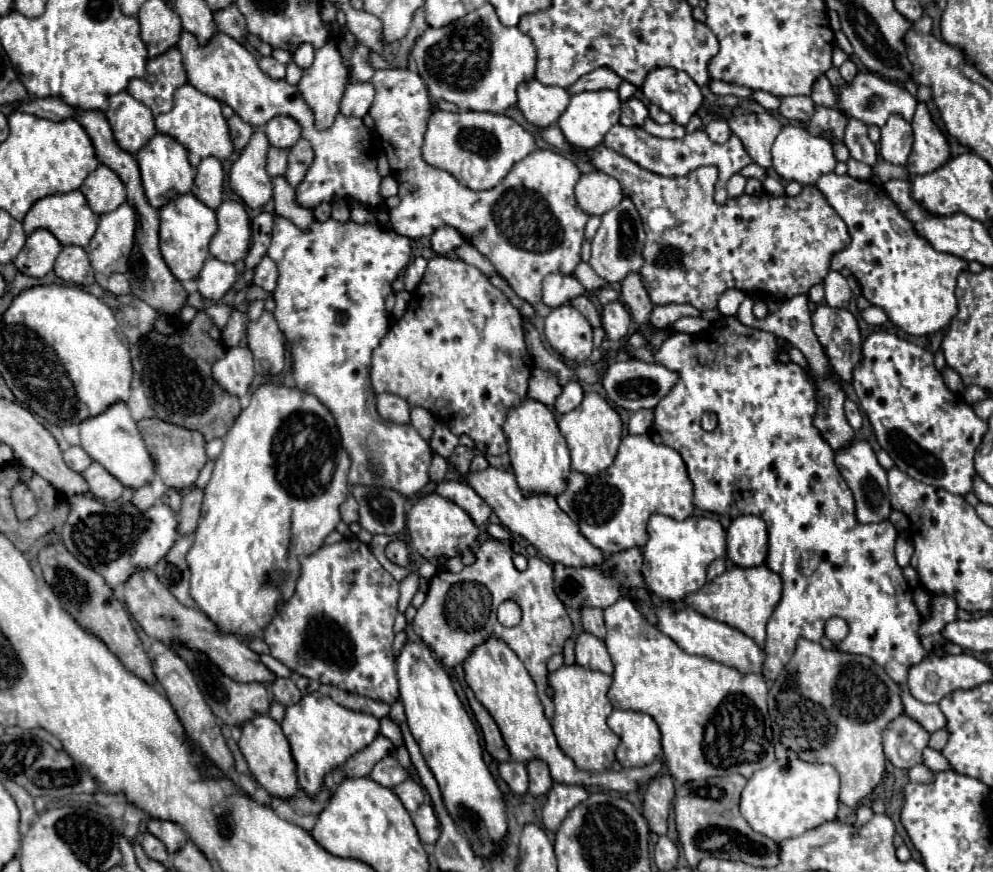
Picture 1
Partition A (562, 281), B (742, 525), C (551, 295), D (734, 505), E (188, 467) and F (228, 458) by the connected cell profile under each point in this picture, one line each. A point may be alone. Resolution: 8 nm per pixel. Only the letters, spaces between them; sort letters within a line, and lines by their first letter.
A C
B
D
E
F

